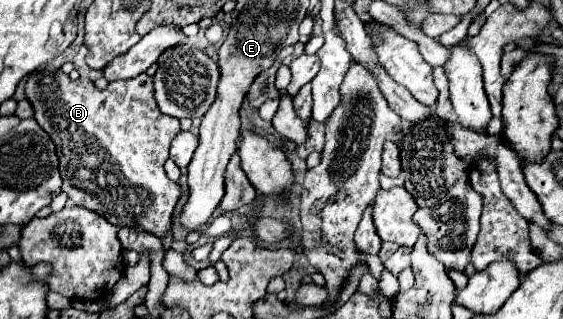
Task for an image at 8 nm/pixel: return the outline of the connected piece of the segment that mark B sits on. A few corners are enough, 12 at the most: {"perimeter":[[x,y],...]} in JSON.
{"perimeter":[[36,69],[34,119],[62,191],[116,227],[162,237],[180,185],[180,121],[152,77]]}

